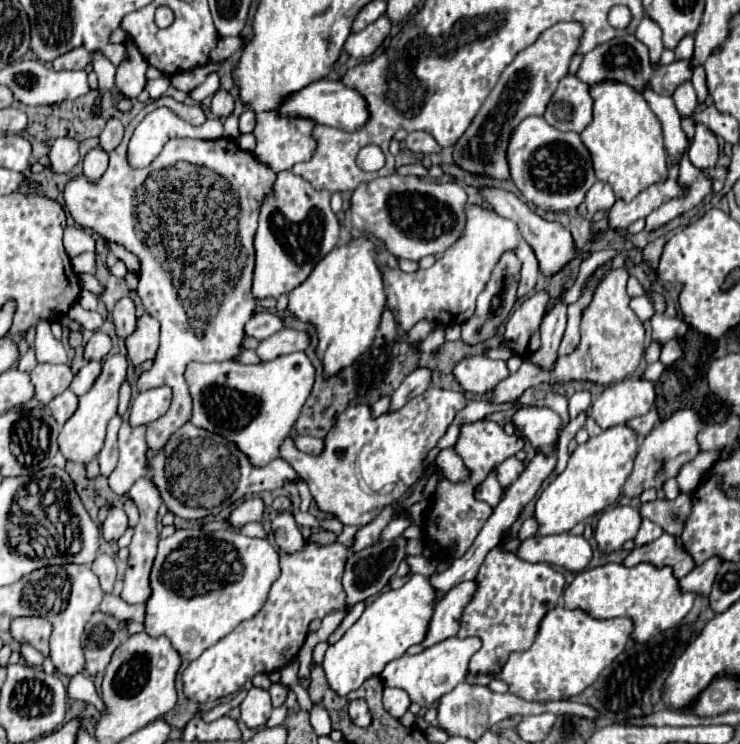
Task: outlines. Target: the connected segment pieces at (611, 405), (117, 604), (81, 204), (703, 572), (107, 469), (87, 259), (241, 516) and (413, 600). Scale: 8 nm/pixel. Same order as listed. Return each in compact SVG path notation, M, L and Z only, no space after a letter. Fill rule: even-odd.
M629 377L605 391L593 401L591 417L601 429L623 425L633 417L645 415L655 403L655 387L651 381Z
M106 594L103 598L100 610L103 613L112 615L119 622L127 619L143 621L145 619L145 603L129 605L119 596Z
M171 97L151 101L125 127L125 137L117 145L117 149L111 151L109 167L103 173L103 177L93 183L85 175L77 175L71 181L67 181L63 189L65 209L75 219L77 225L91 229L105 239L113 239L139 259L137 295L143 301L145 311L161 323L161 345L153 359L153 367L139 375L137 387L143 392L159 385L169 385L173 389L173 401L163 417L147 425L149 457L155 455L169 441L173 431L177 431L191 417L191 397L183 377L187 365L191 361L227 361L241 353L241 341L245 339L243 325L253 317L257 305L255 297L251 295L251 281L255 267L253 233L257 231L257 213L261 211L261 201L265 201L265 193L273 189L273 181L277 179L277 175L267 165L259 163L251 153L241 151L233 139L217 139L217 141L171 139L163 147L161 155L149 167L133 169L127 163L125 155L129 137L133 129L141 123L141 119L159 107L169 107L177 117L189 121L191 125L201 125L205 121L203 109L199 105L185 105ZM199 265L201 265L201 289L197 287Z
M711 557L709 561L705 561L703 565L695 567L689 575L685 575L683 579L679 579L681 591L683 593L697 593L701 597L707 597L713 585L713 579L717 575L721 567L721 561L717 557Z
M115 415L111 421L109 421L109 427L107 427L107 439L105 439L105 445L97 457L99 461L99 467L101 467L101 475L103 477L109 477L111 471L115 469L117 465L117 431L121 427L121 415Z
M87 252L78 255L71 259L73 270L76 274L79 273L91 273L94 274L96 271L95 252Z
M253 497L253 499L247 499L243 501L229 517L229 523L233 525L233 531L237 533L237 529L249 521L261 521L261 515L263 515L263 501Z
M413 573L401 589L381 593L369 607L365 607L357 623L353 623L345 635L327 649L321 667L325 671L329 687L339 697L345 697L347 693L359 689L369 677L381 675L383 667L389 661L399 659L411 645L421 643L433 615L433 603L435 589L425 575L417 573Z

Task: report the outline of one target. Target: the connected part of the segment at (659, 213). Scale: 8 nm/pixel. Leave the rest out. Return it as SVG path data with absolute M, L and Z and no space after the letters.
M688 149L683 154L681 163L679 163L679 185L681 185L681 189L685 189L685 193L681 197L673 197L673 201L667 201L665 205L661 205L661 207L655 209L647 217L647 225L645 225L647 231L657 229L657 227L665 225L667 221L671 221L673 217L691 211L707 195L711 195L713 179L709 175L705 175L701 169L697 169L697 167L691 165Z

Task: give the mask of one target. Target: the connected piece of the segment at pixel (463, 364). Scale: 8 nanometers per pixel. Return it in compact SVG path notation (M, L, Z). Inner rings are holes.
M487 355L465 357L455 363L453 375L465 391L471 393L489 393L501 379L509 375L505 361L489 359Z

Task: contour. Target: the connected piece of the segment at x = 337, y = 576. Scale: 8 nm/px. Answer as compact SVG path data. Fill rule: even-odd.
M307 541L297 553L279 553L281 575L273 583L267 603L253 619L243 621L185 667L185 697L195 703L213 703L215 699L239 691L257 673L273 673L295 661L309 633L309 623L345 607L345 591L341 587L345 561L347 547L337 541L329 545Z

